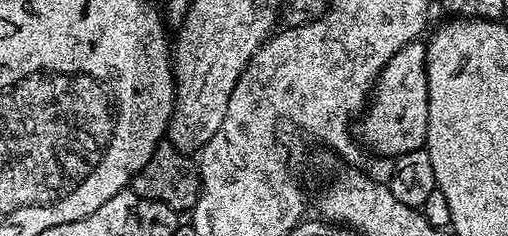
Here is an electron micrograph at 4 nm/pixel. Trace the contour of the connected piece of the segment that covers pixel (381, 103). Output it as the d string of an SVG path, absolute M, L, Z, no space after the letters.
M421 40L409 41L407 45L405 45L404 47L400 47L400 51L396 51L396 55L392 55L392 59L388 59L388 63L382 69L381 75L378 76L377 81L375 81L372 86L372 96L369 98L368 104L360 117L360 122L362 121L362 137L363 137L363 138L361 137L361 140L364 142L364 145L365 145L364 140L366 140L366 145L368 148L375 149L375 151L378 153L383 153L383 155L386 156L387 159L393 159L395 157L399 157L400 155L404 155L408 151L416 151L417 149L423 148L423 146L425 146L426 144L426 132L428 131L428 115L429 114L430 114L430 100L428 99L428 79L426 78L426 45L423 44Z

